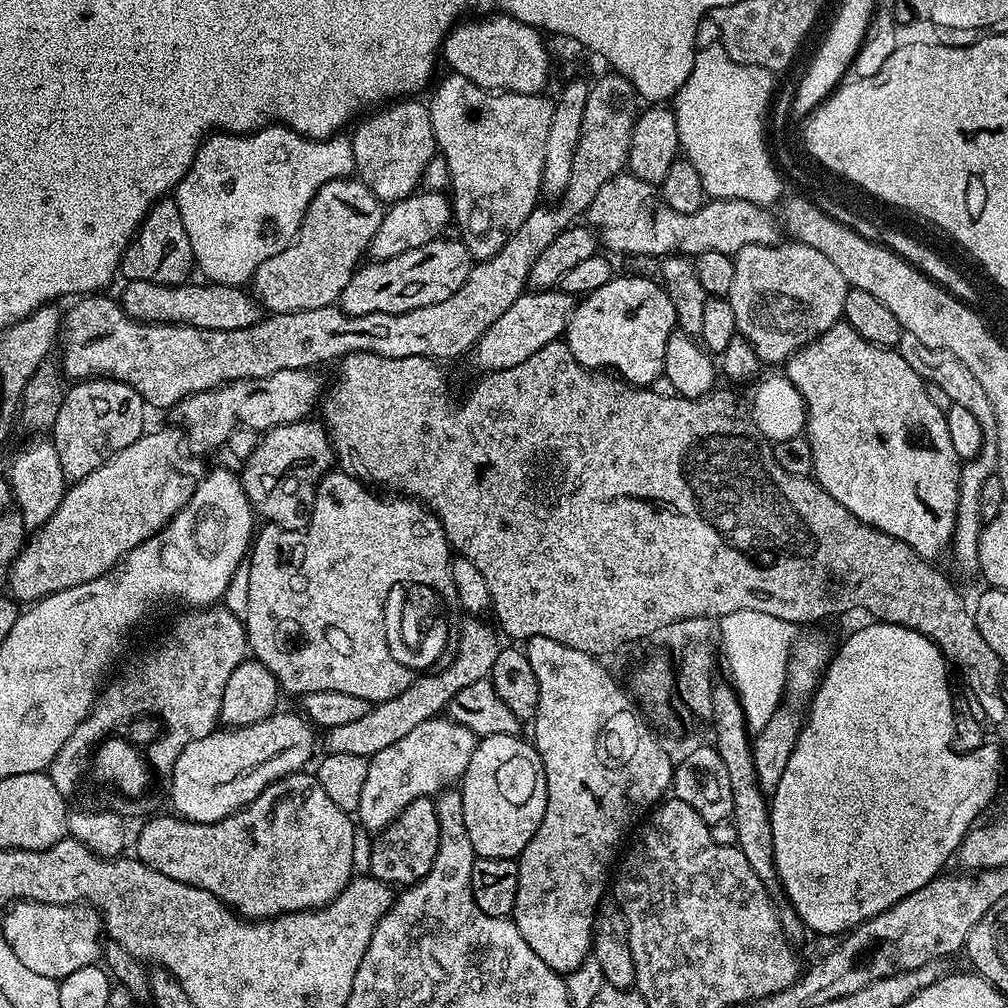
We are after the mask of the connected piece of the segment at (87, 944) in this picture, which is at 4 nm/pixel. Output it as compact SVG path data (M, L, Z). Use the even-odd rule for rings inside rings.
M17 902L7 909L2 935L29 970L35 970L57 982L66 974L82 970L82 966L97 963L102 952L102 917L97 909L78 904L33 904Z

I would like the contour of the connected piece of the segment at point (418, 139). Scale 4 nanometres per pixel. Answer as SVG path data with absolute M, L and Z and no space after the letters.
M397 98L363 119L350 132L358 179L385 205L394 204L421 187L423 171L438 153L427 103L420 98Z

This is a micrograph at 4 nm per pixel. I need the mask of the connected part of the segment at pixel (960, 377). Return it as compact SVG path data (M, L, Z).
M901 331L898 351L902 358L906 358L906 362L910 362L910 370L917 372L928 384L942 386L942 390L950 394L953 404L966 406L966 410L970 410L970 414L978 418L978 426L982 426L984 435L984 450L972 460L963 461L958 490L958 498L964 496L964 500L968 500L972 508L978 508L978 497L982 495L982 486L986 483L986 478L993 476L996 470L996 419L994 406L990 406L990 398L986 398L986 390L982 390L978 378L974 378L974 374L970 374L970 370L966 370L966 366L962 366L962 362L954 358L954 354L946 350L934 350L934 346L925 346L919 338L914 338L914 334Z

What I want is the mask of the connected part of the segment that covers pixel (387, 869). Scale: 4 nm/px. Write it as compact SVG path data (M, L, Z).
M427 797L418 798L398 814L395 822L388 825L371 841L370 875L389 886L411 886L434 866L434 854L438 854L438 814L436 805Z

